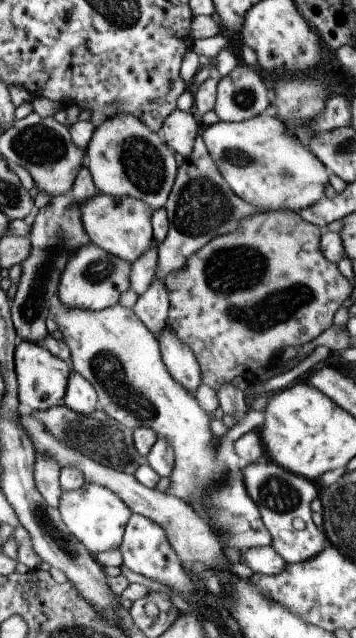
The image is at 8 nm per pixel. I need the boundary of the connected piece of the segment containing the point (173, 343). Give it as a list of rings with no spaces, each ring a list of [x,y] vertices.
[[[171,328],[163,330],[163,334],[158,339],[171,376],[175,377],[175,380],[178,380],[187,390],[196,393],[197,388],[203,384],[203,376],[195,352],[187,344],[183,344]]]

